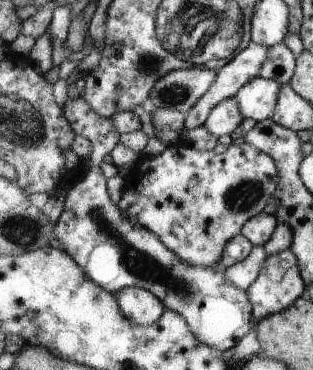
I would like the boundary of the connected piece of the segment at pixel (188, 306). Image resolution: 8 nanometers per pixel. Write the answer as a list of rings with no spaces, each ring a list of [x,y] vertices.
[[[81,96],[68,97],[64,103],[64,114],[71,123],[76,135],[87,138],[93,151],[89,156],[90,168],[75,184],[71,185],[64,202],[64,210],[56,221],[55,239],[61,242],[66,252],[78,263],[79,267],[98,286],[103,287],[110,294],[115,295],[128,287],[140,287],[150,291],[165,306],[181,314],[194,335],[201,343],[209,347],[216,347],[219,351],[227,351],[236,346],[236,342],[246,336],[254,327],[252,322],[252,305],[247,297],[247,291],[238,285],[232,284],[227,277],[226,270],[220,264],[207,267],[197,267],[184,262],[177,257],[148,227],[136,223],[117,204],[114,204],[106,190],[106,178],[100,176],[99,166],[106,154],[111,154],[112,149],[119,143],[121,135],[113,125],[111,117],[103,117],[90,108],[90,104]]]

